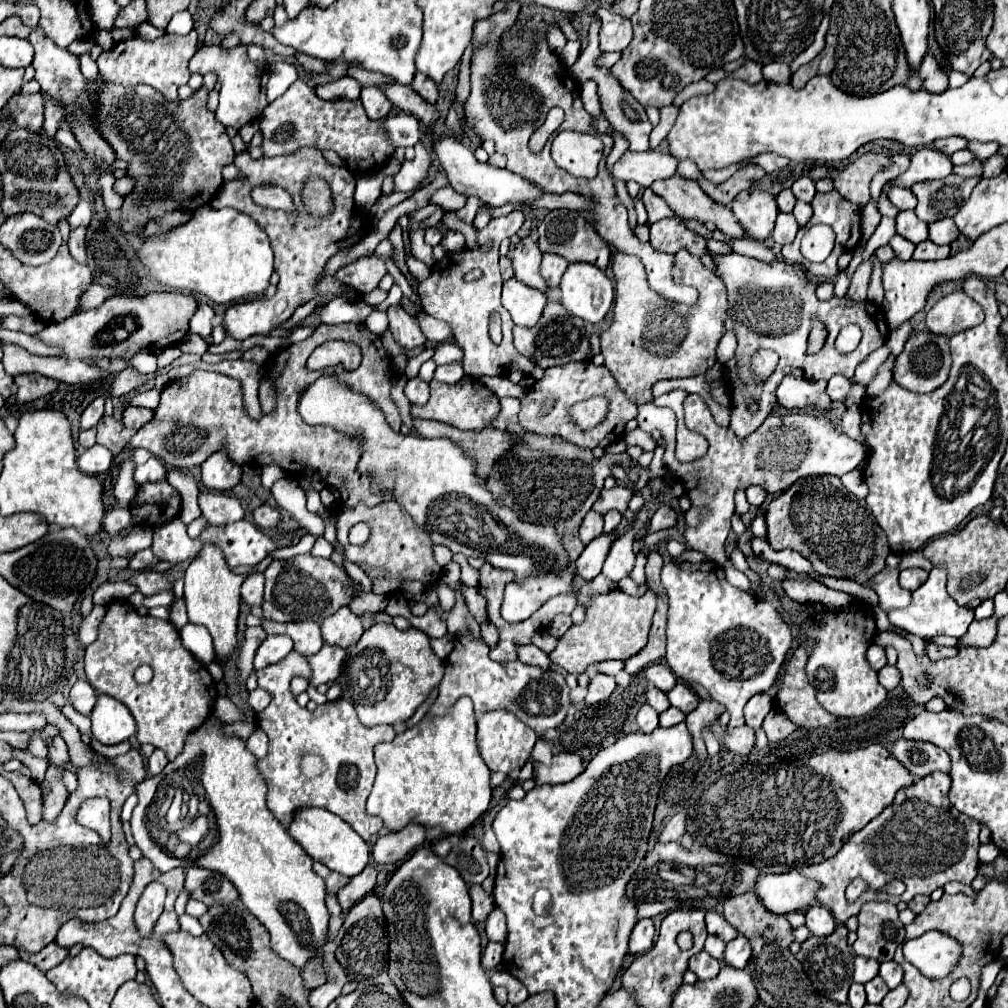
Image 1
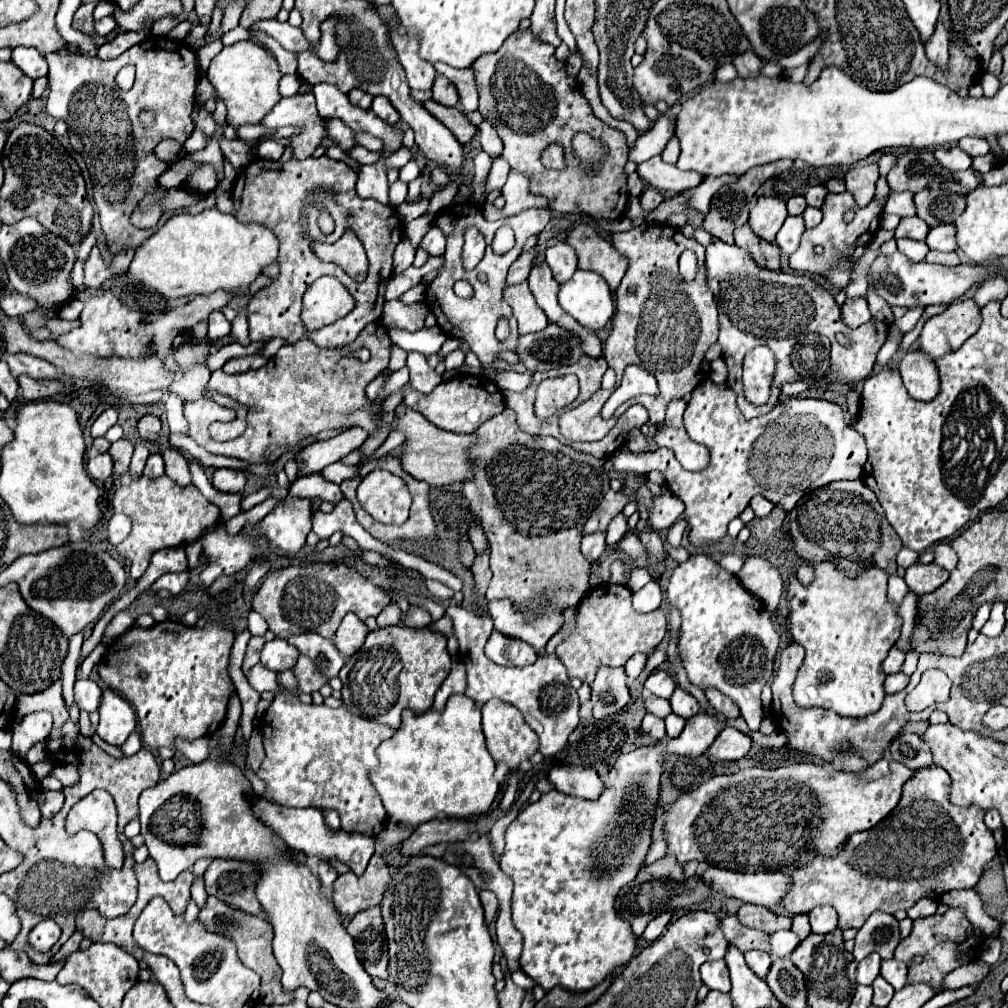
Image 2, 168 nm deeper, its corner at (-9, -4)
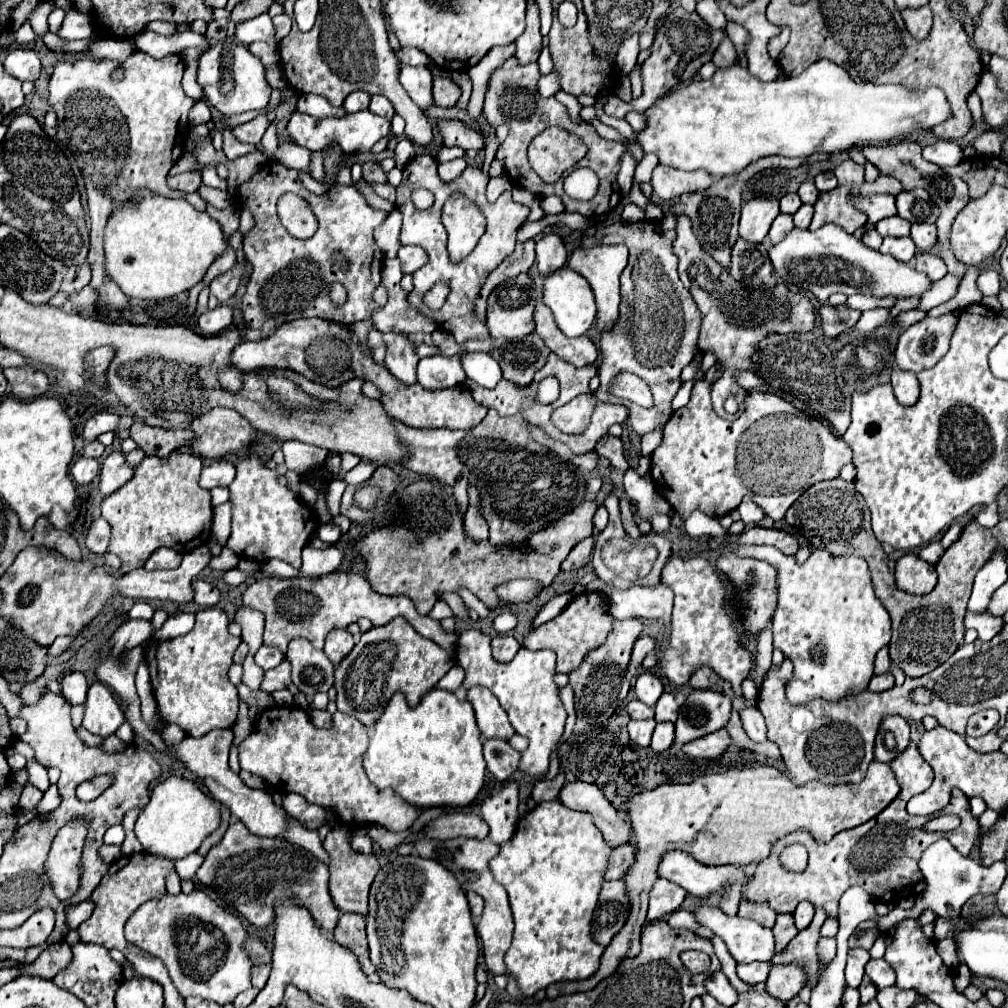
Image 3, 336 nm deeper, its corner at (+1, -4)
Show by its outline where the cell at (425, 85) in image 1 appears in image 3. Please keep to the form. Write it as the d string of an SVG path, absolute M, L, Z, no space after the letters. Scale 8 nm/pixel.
M434 78L434 102L436 102L436 106L452 108L452 106L456 106L460 94L462 94L460 86L456 82L452 82L450 78Z

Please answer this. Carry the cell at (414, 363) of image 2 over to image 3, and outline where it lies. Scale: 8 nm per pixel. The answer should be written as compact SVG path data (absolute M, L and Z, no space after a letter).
M396 334L396 338L388 344L386 360L384 360L390 374L394 374L404 384L414 384L416 382L416 362L418 362L418 356L416 356L414 344L408 340L408 336Z

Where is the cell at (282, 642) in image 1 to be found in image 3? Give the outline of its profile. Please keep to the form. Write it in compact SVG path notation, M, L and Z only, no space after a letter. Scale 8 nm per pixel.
M262 646L262 648L256 652L254 660L256 660L256 664L258 664L262 670L272 670L272 668L276 668L276 666L284 660L284 656L282 656L282 652L280 652L278 648Z

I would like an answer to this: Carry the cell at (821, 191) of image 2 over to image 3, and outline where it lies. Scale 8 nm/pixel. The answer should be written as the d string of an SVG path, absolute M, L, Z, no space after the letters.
M804 182L802 186L800 186L800 190L798 190L798 196L800 196L800 200L804 202L804 204L814 204L816 202L816 198L818 198L818 190L816 190L816 186L814 186L814 182Z

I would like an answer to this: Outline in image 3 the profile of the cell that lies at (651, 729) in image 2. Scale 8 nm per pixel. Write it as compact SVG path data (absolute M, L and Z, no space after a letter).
M630 720L630 724L628 724L630 740L632 740L634 744L642 746L642 748L650 746L650 738L652 738L654 726L656 726L654 720Z

